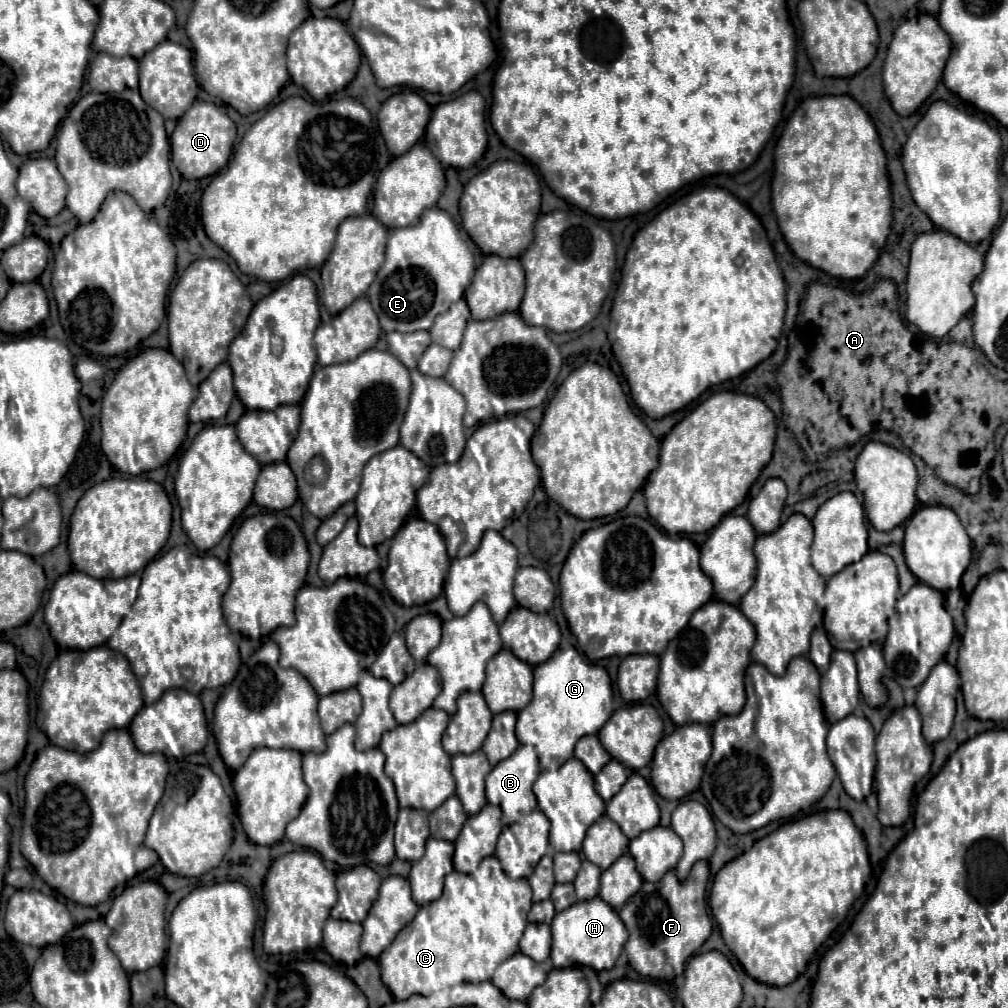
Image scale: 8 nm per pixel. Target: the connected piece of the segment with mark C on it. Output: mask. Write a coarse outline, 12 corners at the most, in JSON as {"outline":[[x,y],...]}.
{"outline":[[495,856],[379,956],[395,1000],[491,980],[533,904]]}

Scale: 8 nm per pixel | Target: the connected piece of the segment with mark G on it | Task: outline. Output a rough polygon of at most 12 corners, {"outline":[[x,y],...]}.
{"outline":[[575,648],[535,666],[517,740],[543,770],[613,712],[605,668]]}

